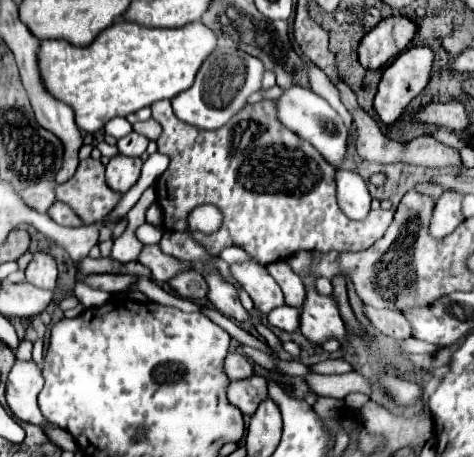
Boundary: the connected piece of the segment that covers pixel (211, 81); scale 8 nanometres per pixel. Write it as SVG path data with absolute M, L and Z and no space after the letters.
M218 49L214 51L214 55L210 55L210 59L206 59L202 71L198 71L194 87L190 87L190 91L182 91L178 99L172 99L172 109L180 121L196 129L202 131L220 129L236 113L242 111L252 93L262 89L262 75L264 65L260 59L254 59L252 55L246 55L244 51L236 49Z

